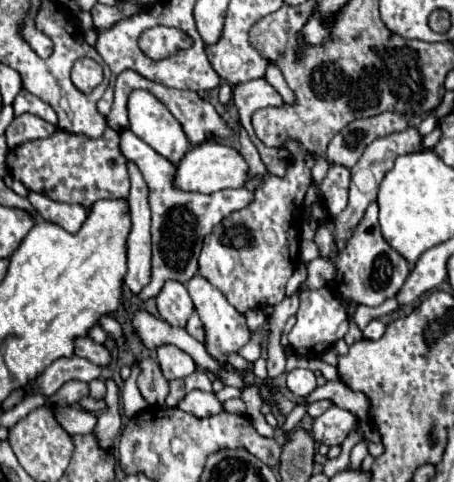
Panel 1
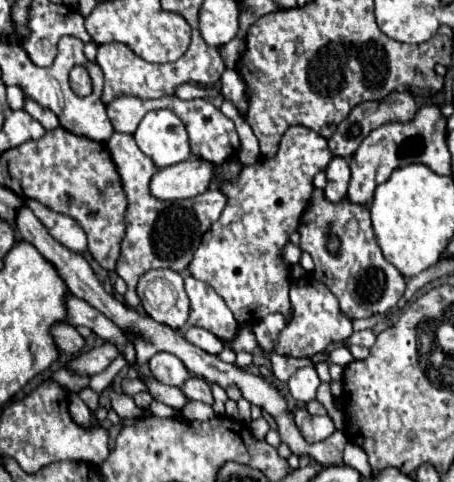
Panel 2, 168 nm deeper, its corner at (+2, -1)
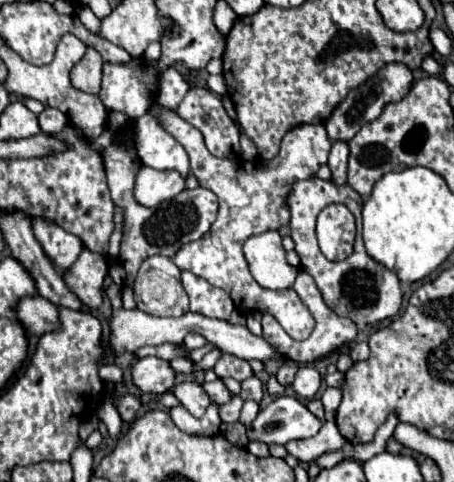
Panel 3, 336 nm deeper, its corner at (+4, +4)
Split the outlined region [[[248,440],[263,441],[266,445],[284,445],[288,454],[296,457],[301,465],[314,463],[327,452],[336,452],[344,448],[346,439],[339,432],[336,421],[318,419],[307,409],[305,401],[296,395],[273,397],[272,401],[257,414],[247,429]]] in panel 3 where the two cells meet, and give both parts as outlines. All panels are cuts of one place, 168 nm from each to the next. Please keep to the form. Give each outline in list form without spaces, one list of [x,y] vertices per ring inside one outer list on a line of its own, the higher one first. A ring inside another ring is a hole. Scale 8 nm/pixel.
[[[281,395],[273,397],[272,401],[257,414],[247,429],[248,440],[263,441],[266,445],[285,445],[289,440],[308,439],[319,433],[324,420],[318,419],[307,409],[305,401],[296,395]]]
[[[324,421],[323,427],[314,437],[308,439],[289,440],[285,450],[296,457],[301,465],[314,463],[321,455],[327,452],[336,452],[344,448],[346,439],[339,432],[336,421]]]

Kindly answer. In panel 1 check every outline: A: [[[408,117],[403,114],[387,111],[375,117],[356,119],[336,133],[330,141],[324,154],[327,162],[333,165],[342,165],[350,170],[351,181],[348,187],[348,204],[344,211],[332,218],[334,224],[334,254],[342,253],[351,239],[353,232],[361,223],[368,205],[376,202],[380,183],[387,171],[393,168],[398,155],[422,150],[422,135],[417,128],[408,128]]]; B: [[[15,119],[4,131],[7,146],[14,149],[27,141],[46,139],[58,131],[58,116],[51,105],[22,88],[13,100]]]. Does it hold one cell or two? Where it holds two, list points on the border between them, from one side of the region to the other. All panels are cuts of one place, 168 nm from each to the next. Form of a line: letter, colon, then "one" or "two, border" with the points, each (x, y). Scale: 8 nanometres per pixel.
A: two, border (407, 128), (375, 138), (364, 149), (350, 170)
B: two, border (15, 116), (22, 112), (31, 112), (55, 125)

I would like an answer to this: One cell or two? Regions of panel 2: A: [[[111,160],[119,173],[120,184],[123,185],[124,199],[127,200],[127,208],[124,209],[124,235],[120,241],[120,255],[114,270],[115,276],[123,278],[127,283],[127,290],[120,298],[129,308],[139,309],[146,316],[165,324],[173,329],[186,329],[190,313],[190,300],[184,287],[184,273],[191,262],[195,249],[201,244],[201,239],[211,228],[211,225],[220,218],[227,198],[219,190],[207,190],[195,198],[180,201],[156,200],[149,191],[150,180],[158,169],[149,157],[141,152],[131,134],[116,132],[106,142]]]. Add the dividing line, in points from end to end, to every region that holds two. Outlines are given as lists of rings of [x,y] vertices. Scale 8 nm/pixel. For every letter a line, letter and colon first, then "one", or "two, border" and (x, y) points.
A: two, border (182, 274), (170, 267), (147, 269), (136, 281), (135, 290), (139, 298), (140, 307)

